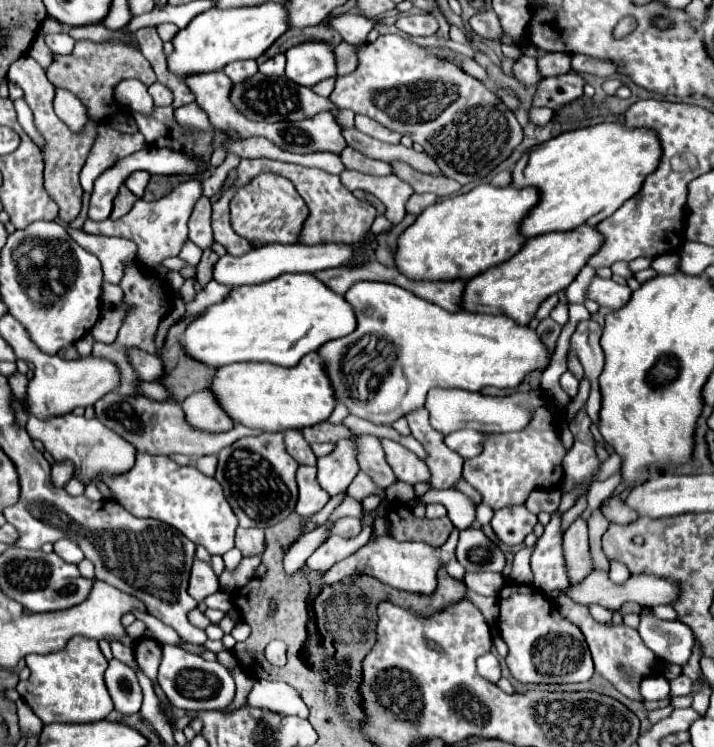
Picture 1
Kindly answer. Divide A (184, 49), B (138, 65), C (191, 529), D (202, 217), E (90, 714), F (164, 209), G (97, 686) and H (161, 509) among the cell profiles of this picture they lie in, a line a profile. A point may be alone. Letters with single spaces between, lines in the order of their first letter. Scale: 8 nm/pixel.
A
B
C H
D
E G
F

